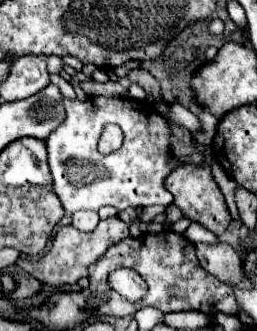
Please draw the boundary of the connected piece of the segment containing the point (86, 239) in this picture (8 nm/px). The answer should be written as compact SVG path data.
M108 217L108 219L100 221L96 225L96 229L90 231L90 233L82 233L82 231L74 229L72 225L66 225L66 227L58 229L58 233L54 235L54 243L52 243L50 251L40 261L18 259L18 265L42 283L48 283L48 285L54 285L54 287L74 285L74 283L78 283L80 277L86 277L88 267L96 259L100 259L100 255L104 255L110 245L114 245L114 243L126 239L126 237L128 237L128 225L118 217Z

